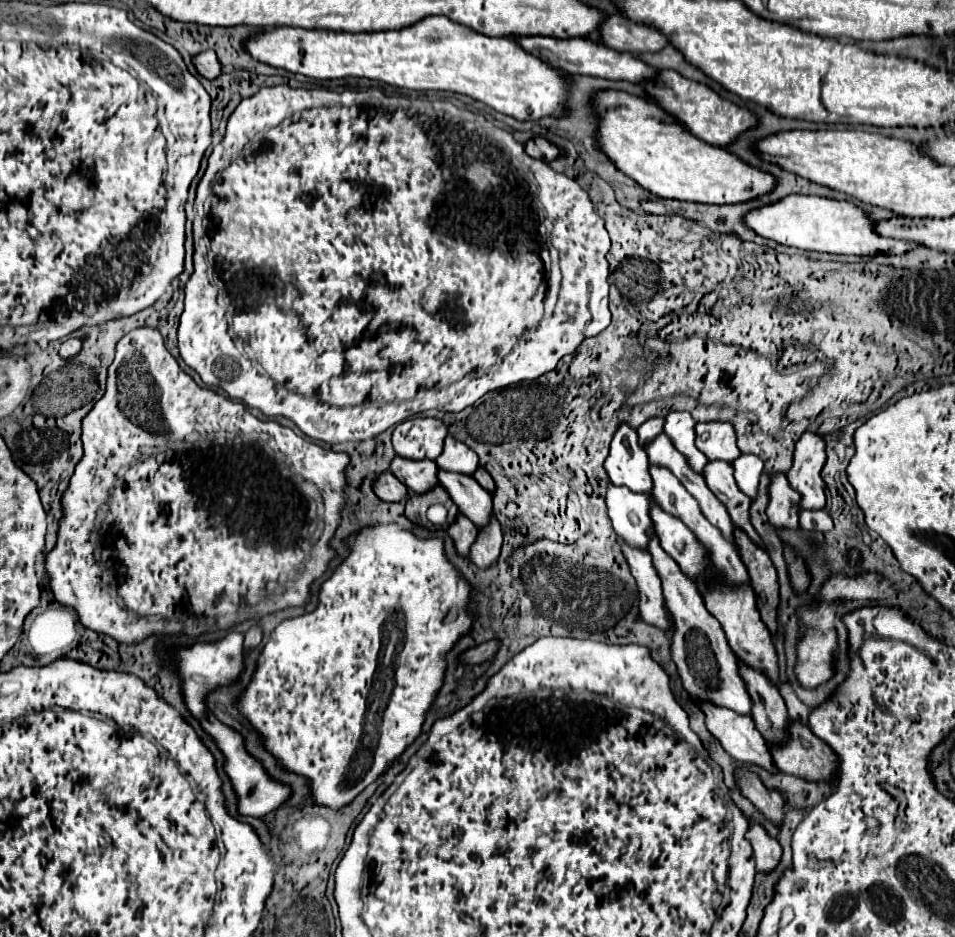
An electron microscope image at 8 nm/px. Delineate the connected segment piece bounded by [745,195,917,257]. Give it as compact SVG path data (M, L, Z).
M789 195L779 203L761 207L745 215L745 225L765 239L773 239L783 245L793 245L805 251L825 251L843 255L901 255L917 247L913 241L885 239L875 231L875 219L871 219L861 207L849 201L835 201L811 195Z

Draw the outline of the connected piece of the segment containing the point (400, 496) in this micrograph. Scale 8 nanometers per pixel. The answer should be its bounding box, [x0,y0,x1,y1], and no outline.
[373,471,407,501]

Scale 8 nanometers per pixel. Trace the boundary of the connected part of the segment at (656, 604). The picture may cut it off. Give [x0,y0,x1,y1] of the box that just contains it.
[619,539,673,629]

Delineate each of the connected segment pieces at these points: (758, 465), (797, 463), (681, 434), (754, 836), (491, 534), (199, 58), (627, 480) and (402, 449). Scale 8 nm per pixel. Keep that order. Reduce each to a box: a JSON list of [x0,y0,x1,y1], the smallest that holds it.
[[733,453,763,499],[787,433,825,509],[663,411,707,473],[745,819,781,873],[469,517,503,569],[193,49,221,79],[603,423,651,491],[393,417,447,459]]

